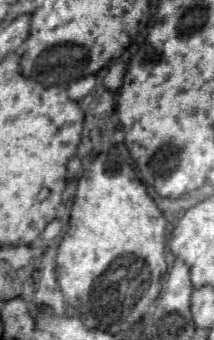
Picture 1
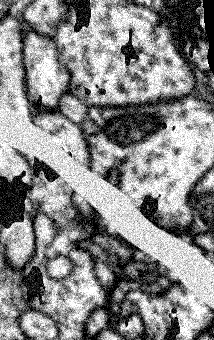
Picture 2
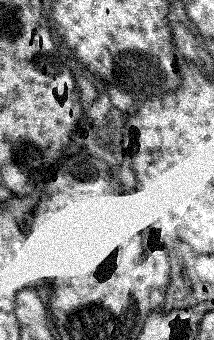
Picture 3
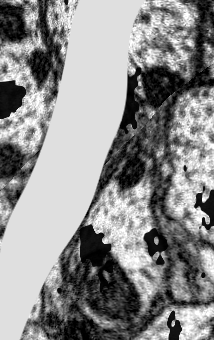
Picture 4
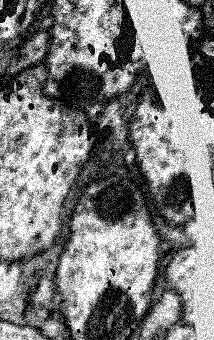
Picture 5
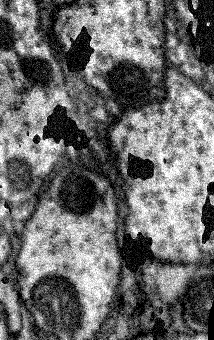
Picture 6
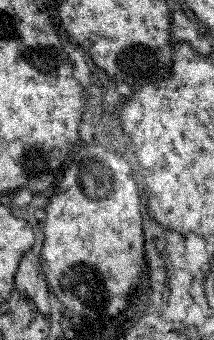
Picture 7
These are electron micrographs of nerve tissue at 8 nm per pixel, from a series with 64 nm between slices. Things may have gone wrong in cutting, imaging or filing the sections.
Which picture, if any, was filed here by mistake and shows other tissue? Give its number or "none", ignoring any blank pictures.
2

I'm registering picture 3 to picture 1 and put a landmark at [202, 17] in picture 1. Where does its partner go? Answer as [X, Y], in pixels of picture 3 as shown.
[2, 25]

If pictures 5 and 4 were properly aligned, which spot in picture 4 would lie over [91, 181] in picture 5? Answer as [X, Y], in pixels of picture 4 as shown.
[154, 152]

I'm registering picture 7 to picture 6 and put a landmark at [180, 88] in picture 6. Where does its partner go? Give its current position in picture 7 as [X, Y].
[193, 69]

